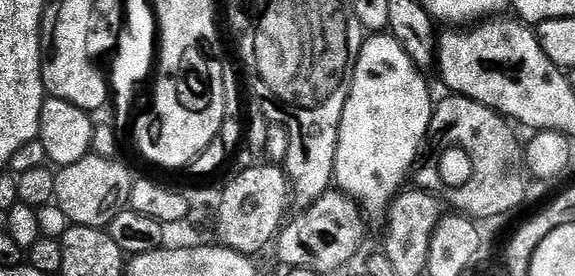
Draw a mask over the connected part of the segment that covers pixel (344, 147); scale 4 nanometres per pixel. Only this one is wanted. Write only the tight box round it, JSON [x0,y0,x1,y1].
[334,35,434,210]

